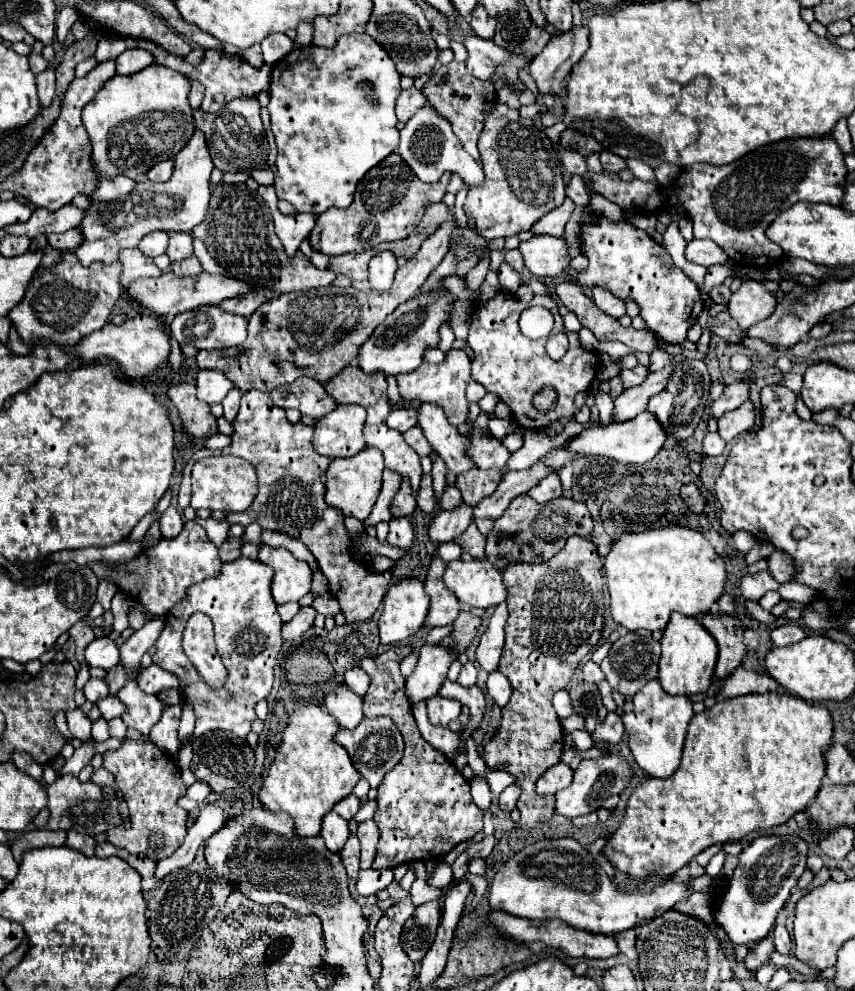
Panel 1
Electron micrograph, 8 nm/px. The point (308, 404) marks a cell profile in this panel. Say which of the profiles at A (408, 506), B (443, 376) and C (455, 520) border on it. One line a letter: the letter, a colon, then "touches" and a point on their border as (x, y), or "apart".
A: apart
B: apart
C: apart

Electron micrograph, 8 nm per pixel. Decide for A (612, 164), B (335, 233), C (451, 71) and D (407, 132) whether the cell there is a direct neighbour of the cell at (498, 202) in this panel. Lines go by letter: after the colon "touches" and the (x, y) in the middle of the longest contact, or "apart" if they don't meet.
A: apart
B: apart
C: touches (482, 129)
D: touches (483, 173)

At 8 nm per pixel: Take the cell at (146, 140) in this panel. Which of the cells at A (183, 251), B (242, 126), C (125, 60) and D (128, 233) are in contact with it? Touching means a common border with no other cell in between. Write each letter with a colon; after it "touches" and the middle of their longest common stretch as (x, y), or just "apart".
A: apart
B: touches (194, 119)
C: touches (135, 73)
D: touches (185, 144)

